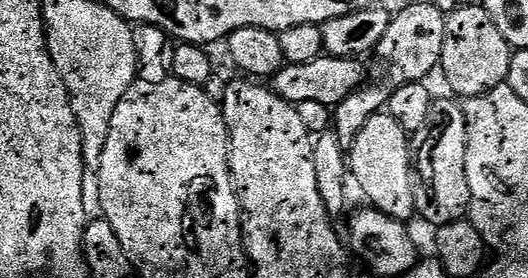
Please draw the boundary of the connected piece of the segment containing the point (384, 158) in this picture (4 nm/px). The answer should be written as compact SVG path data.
M383 111L371 115L360 135L356 135L356 143L348 149L349 172L366 192L370 200L367 202L379 213L386 213L403 223L410 223L413 219L418 209L418 193L420 197L420 189L416 184L416 161L412 156L410 141L404 127L400 127L400 123L396 123L389 112Z

